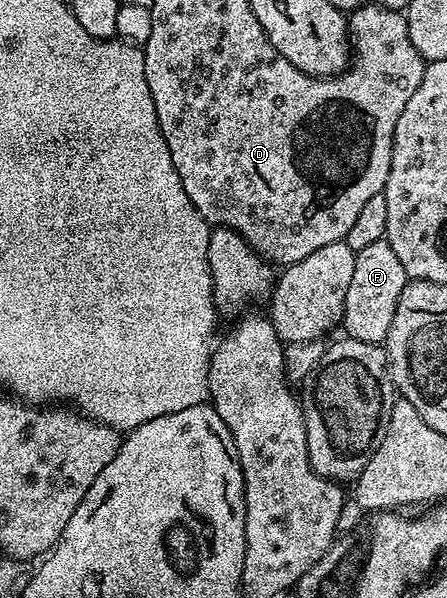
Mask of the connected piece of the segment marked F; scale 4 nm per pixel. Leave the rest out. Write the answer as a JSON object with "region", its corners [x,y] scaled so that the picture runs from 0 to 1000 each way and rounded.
{"region":[[[859,400],[830,405],[830,411],[799,421],[794,453],[785,463],[785,478],[776,478],[772,500],[770,560],[785,569],[859,577],[875,552],[875,532],[884,532],[884,512],[893,492],[902,492],[911,463],[884,418],[875,418],[870,403]]]}

